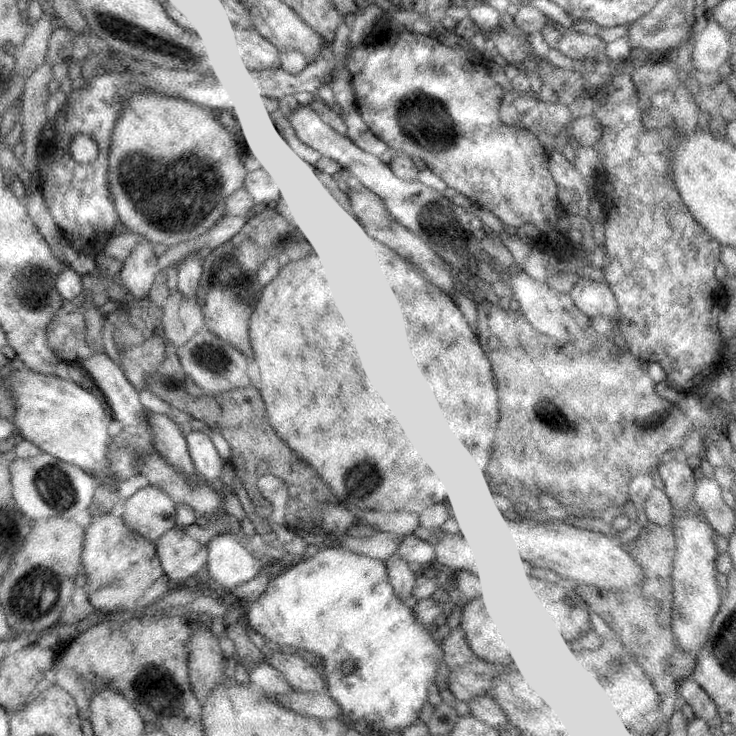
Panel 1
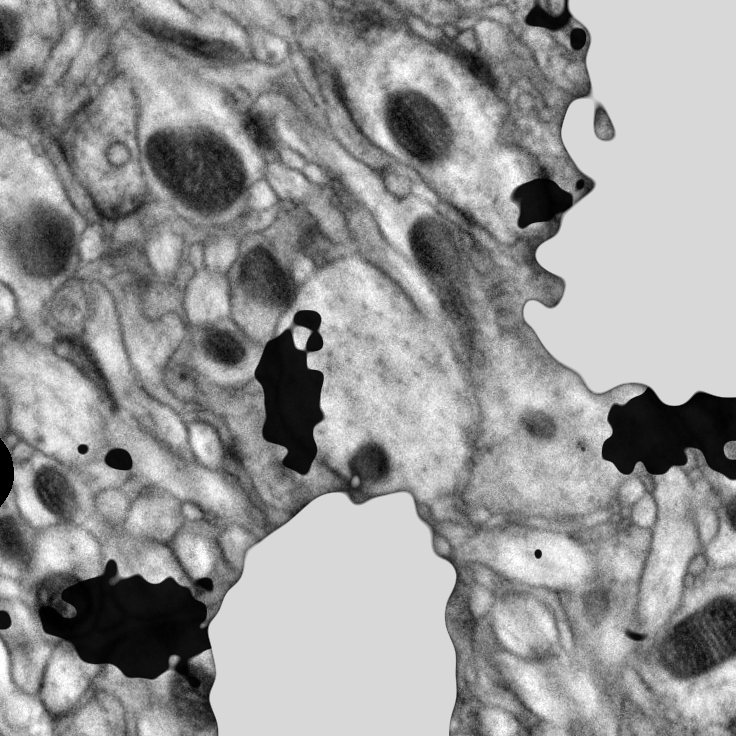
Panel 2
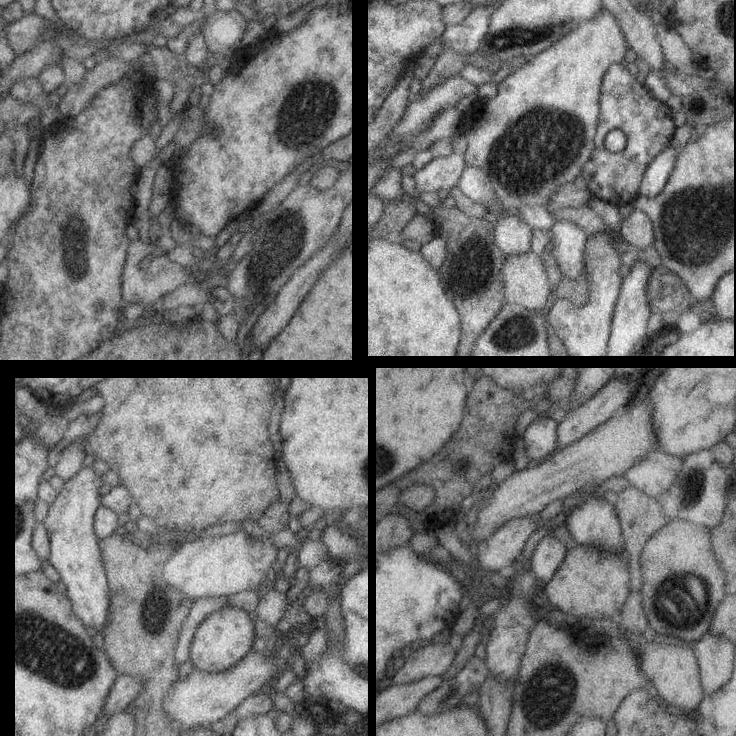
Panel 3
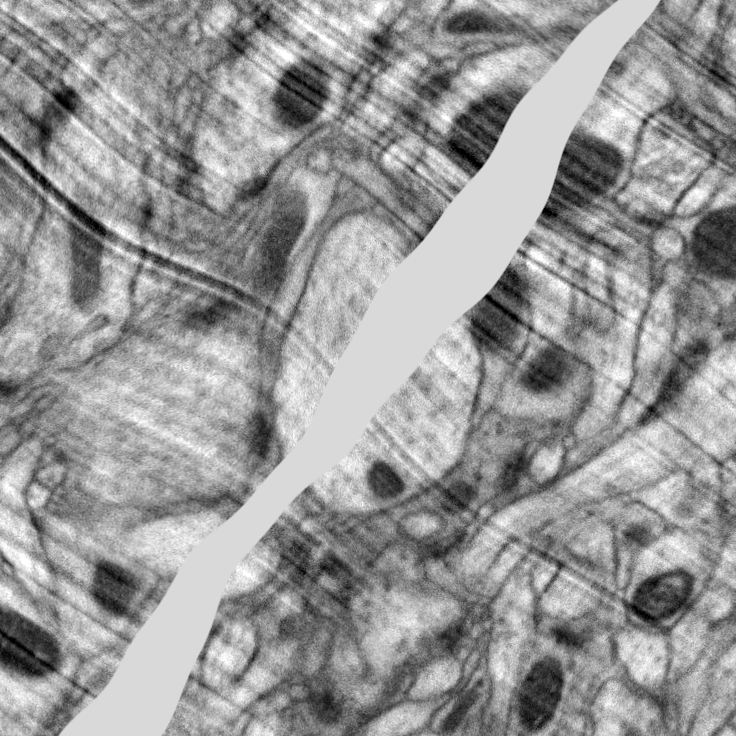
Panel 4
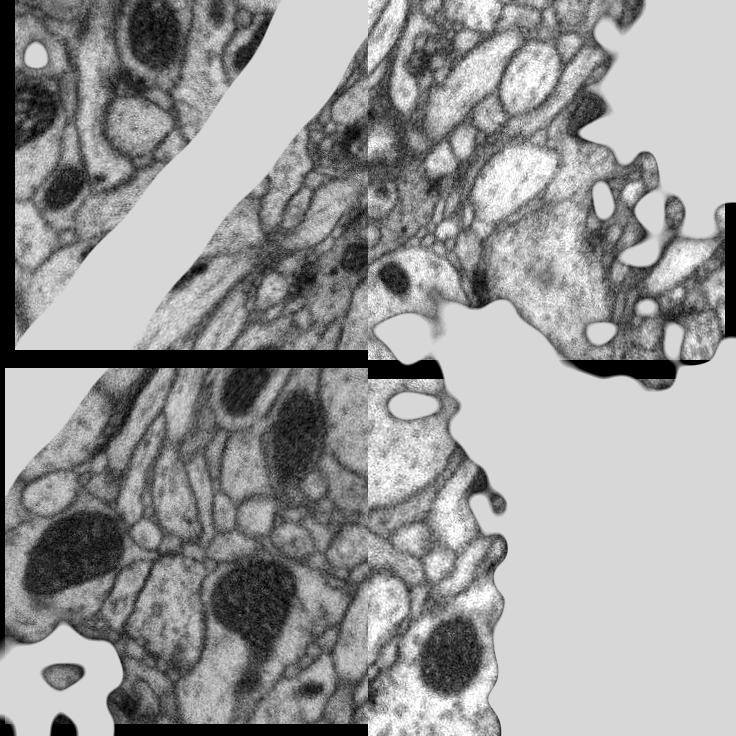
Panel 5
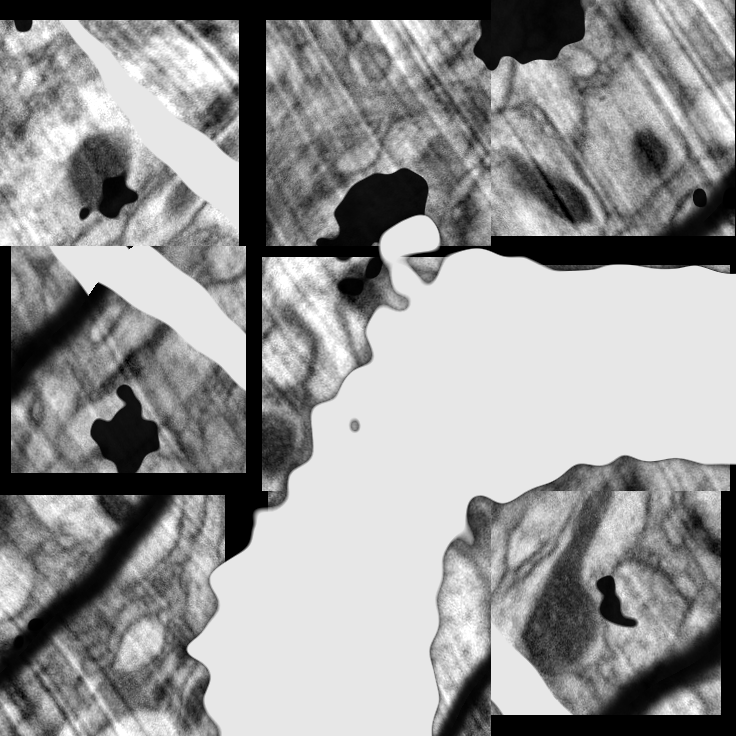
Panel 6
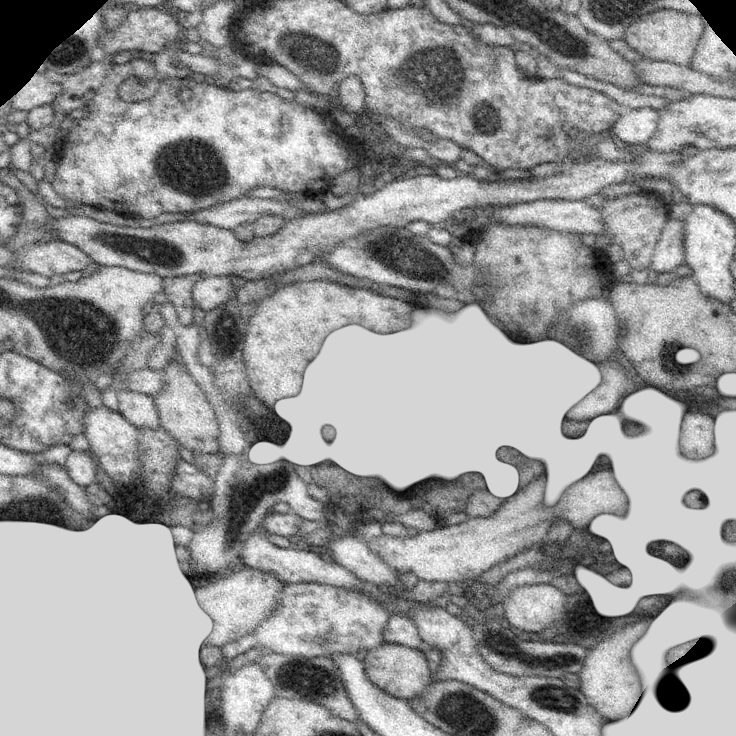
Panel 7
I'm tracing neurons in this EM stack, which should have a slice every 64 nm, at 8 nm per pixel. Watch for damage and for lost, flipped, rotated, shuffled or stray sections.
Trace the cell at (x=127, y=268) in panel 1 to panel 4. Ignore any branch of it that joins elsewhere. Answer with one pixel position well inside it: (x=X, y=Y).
(x=599, y=257)

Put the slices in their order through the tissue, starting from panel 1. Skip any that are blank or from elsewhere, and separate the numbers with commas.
1, 2, 3, 4, 5, 6, 7

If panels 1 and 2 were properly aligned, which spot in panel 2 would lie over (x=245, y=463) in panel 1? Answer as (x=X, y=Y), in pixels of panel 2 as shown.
(x=249, y=451)

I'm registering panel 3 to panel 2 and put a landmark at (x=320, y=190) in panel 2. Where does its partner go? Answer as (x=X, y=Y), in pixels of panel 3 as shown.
(x=413, y=177)

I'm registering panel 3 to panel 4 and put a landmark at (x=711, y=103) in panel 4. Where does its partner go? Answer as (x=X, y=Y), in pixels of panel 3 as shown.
(x=666, y=56)

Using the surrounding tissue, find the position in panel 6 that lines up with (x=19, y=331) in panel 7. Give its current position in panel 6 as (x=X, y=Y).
(x=595, y=562)

